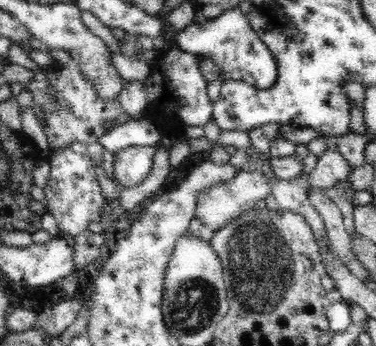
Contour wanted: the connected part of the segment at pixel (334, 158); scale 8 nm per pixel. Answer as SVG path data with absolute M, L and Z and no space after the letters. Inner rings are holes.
M328 150L317 158L315 167L309 172L309 184L313 188L329 189L336 182L347 182L352 169L339 151Z

